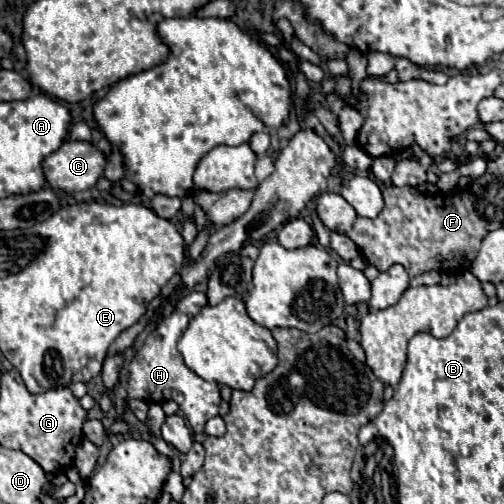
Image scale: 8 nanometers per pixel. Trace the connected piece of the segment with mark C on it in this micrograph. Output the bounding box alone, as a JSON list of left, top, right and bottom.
[43,140,105,192]

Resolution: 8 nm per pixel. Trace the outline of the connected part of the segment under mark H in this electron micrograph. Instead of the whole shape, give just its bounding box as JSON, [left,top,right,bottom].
[127,292,219,432]

